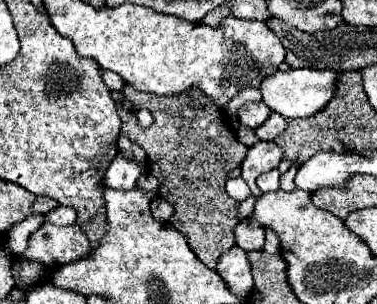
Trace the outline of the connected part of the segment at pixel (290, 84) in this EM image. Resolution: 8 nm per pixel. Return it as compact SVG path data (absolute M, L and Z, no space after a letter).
M301 68L289 72L277 72L273 76L263 78L259 92L263 94L263 102L277 114L285 118L307 118L319 112L335 94L337 72L333 70L315 70L315 68Z

